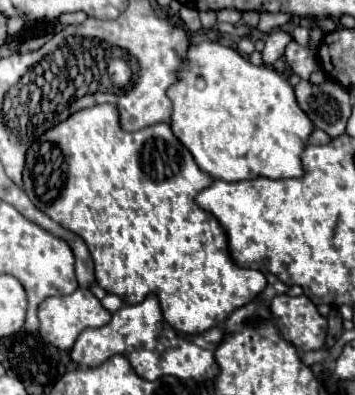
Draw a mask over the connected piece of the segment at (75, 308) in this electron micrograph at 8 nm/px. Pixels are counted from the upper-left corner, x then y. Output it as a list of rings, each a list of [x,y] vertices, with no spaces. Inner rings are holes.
[[[78,287],[70,295],[48,297],[46,301],[42,301],[42,305],[38,305],[40,337],[58,349],[70,349],[82,329],[104,327],[110,321],[110,317],[112,315],[100,305],[100,301],[90,293],[90,289],[82,289],[82,287]]]

